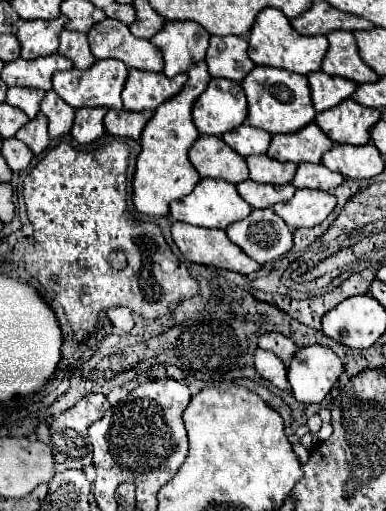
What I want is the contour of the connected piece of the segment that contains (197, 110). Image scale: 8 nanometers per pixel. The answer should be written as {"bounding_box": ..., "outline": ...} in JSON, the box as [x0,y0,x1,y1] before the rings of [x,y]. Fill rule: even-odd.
{"bounding_box":[193,78,247,136],"outline":[[[211,78],[207,90],[193,106],[193,122],[201,134],[223,136],[227,130],[239,128],[247,118],[247,98],[241,84]]]}

